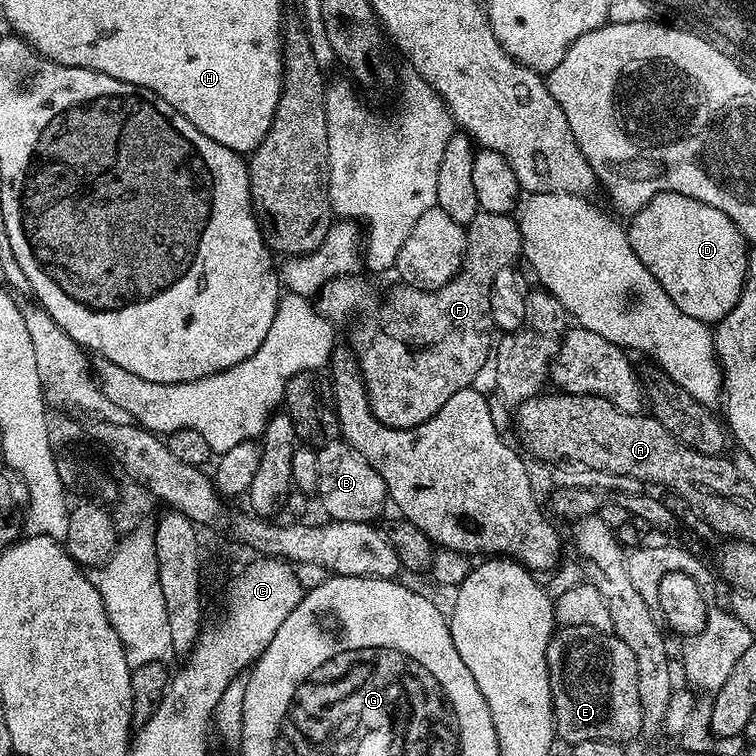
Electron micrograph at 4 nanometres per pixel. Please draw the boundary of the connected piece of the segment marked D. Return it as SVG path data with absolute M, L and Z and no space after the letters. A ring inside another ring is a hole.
M659 192L629 220L628 241L634 254L638 254L638 262L654 274L682 314L715 326L734 310L742 294L750 244L722 210L686 194Z

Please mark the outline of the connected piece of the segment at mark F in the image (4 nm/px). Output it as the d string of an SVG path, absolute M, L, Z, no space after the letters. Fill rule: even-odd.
M483 210L466 225L468 244L464 248L464 267L446 286L441 288L413 288L401 283L384 300L376 320L364 320L352 332L350 347L356 353L360 377L368 389L370 410L391 428L413 428L426 422L458 390L472 387L475 374L485 365L486 356L494 351L494 325L491 318L491 284L497 274L511 269L522 256L524 243L520 237L520 225L509 214L494 214Z

